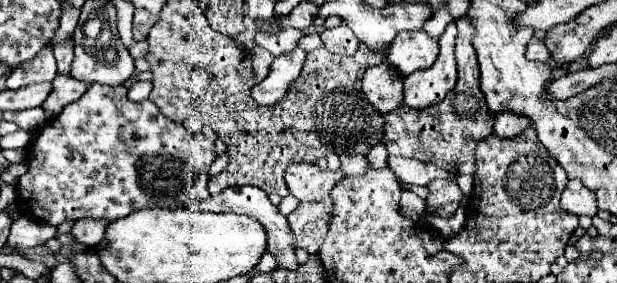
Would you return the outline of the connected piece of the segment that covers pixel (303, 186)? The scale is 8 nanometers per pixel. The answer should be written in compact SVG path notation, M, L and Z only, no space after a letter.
M294 163L286 169L284 181L298 201L322 201L330 193L332 185L336 185L344 177L341 169L320 171L316 165Z

